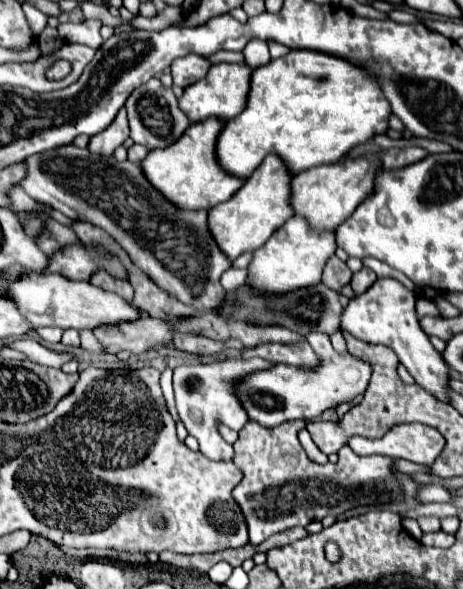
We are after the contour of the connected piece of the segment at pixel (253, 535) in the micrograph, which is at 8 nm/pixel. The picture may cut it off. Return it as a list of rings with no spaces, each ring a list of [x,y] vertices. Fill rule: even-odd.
[[[304,420],[284,422],[274,428],[264,428],[258,422],[248,422],[234,446],[232,462],[244,472],[244,480],[234,488],[242,514],[248,522],[250,544],[258,546],[272,534],[294,526],[306,526],[324,516],[340,516],[348,508],[378,506],[394,502],[402,496],[398,482],[392,478],[388,456],[358,456],[352,448],[340,448],[340,462],[314,464],[298,442],[298,432],[306,426]]]

